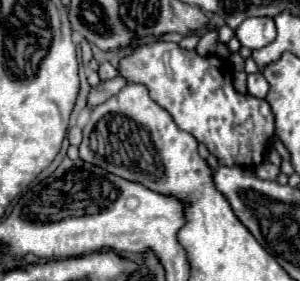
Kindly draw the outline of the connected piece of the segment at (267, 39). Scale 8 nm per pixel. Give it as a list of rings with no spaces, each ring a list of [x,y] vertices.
[[[252,17],[246,19],[238,29],[236,29],[236,37],[238,41],[248,47],[248,49],[262,49],[268,43],[272,43],[276,39],[276,27],[274,27],[274,19],[260,19],[260,17]]]

